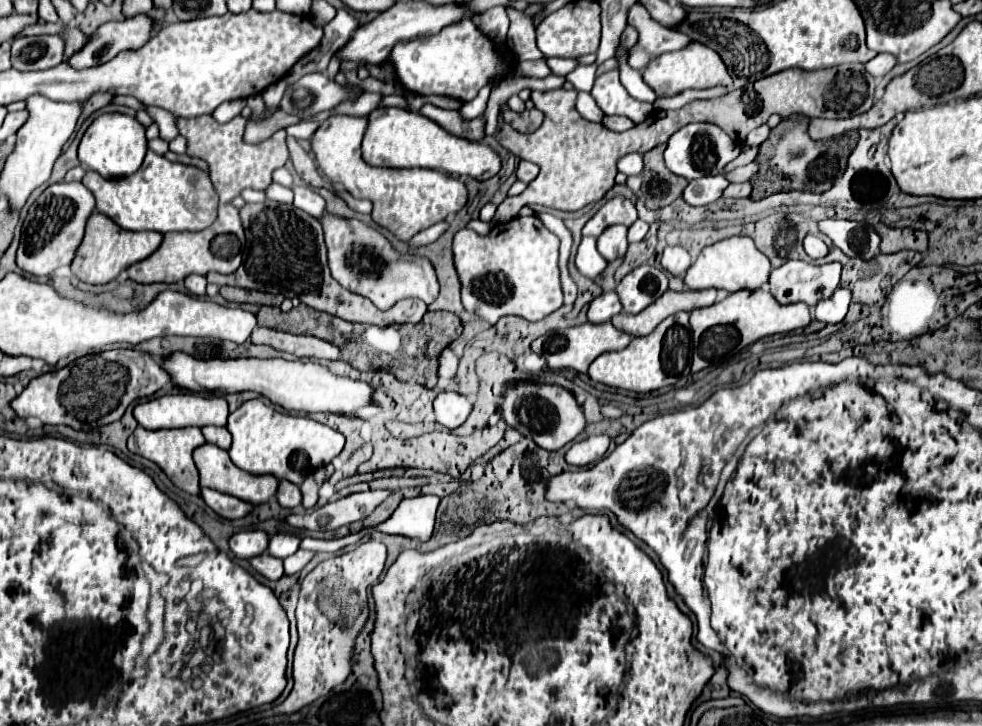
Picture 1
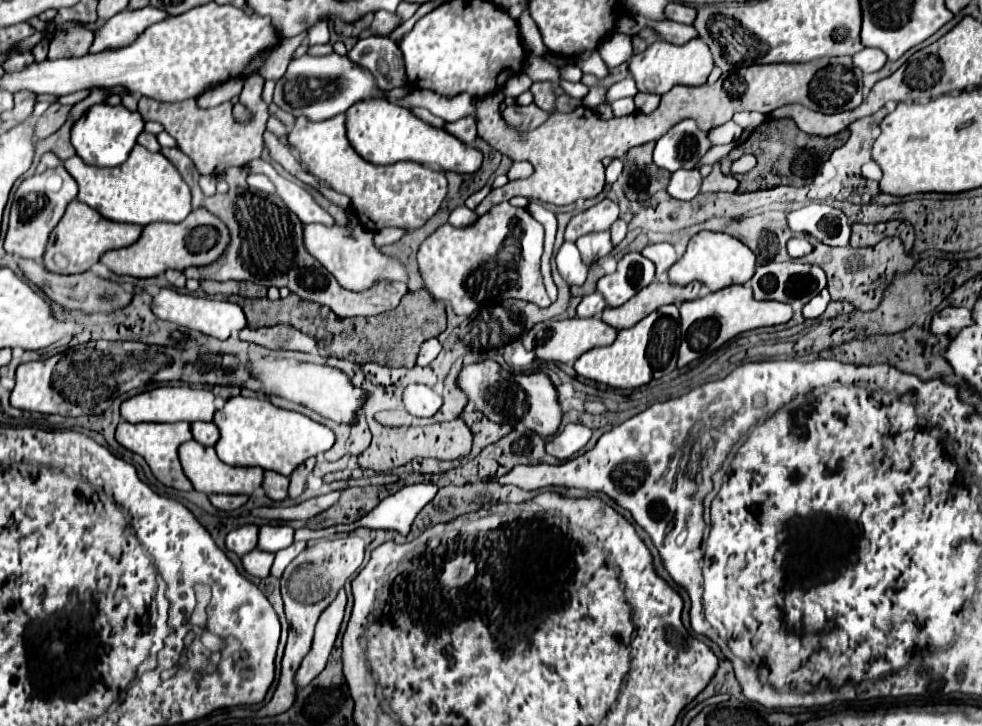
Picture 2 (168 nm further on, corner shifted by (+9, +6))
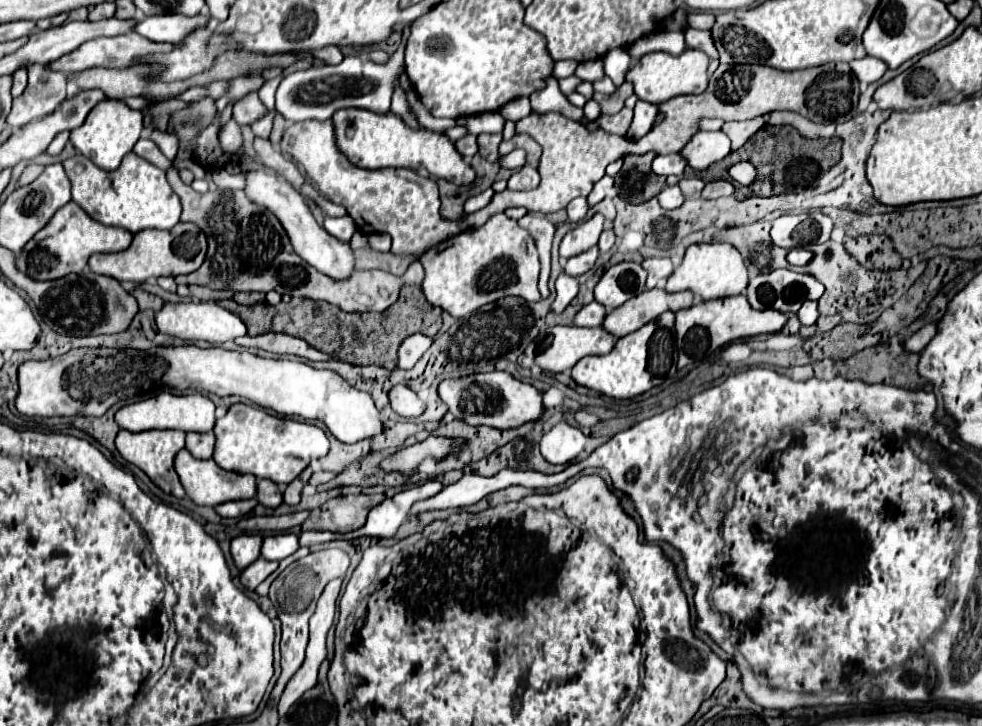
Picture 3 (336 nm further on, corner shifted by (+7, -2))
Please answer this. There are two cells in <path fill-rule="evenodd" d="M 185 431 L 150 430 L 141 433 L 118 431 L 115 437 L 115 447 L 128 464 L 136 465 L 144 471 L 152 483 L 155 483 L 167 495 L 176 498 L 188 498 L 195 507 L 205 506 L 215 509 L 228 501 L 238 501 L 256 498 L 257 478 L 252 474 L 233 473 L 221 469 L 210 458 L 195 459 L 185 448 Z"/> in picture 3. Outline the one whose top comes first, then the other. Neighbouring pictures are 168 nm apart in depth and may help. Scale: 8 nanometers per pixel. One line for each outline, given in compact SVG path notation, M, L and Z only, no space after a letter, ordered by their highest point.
M124 429L118 431L115 437L115 447L120 455L128 464L136 465L144 471L152 483L155 483L167 495L173 495L176 498L185 498L185 489L174 467L174 460L182 449L185 449L185 431L150 430L141 433L128 432Z
M186 448L177 453L174 467L180 484L185 489L186 498L191 500L195 507L205 506L215 509L217 505L224 502L256 498L257 478L254 475L233 473L221 469L212 458L207 460L195 459Z

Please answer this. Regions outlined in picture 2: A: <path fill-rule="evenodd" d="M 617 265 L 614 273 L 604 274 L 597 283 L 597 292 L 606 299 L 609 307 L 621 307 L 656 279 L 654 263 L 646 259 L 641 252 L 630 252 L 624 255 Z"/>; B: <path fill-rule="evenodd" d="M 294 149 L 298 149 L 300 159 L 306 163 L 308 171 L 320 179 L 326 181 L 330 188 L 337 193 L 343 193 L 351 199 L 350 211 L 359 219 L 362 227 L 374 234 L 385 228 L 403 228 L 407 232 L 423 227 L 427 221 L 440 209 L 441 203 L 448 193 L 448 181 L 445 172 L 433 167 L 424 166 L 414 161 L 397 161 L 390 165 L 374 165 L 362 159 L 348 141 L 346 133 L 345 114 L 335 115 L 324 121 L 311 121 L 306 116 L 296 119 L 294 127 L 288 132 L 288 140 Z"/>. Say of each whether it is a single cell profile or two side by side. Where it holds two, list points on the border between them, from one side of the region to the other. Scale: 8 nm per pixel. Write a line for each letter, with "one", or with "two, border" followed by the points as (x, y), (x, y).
A: one
B: one

